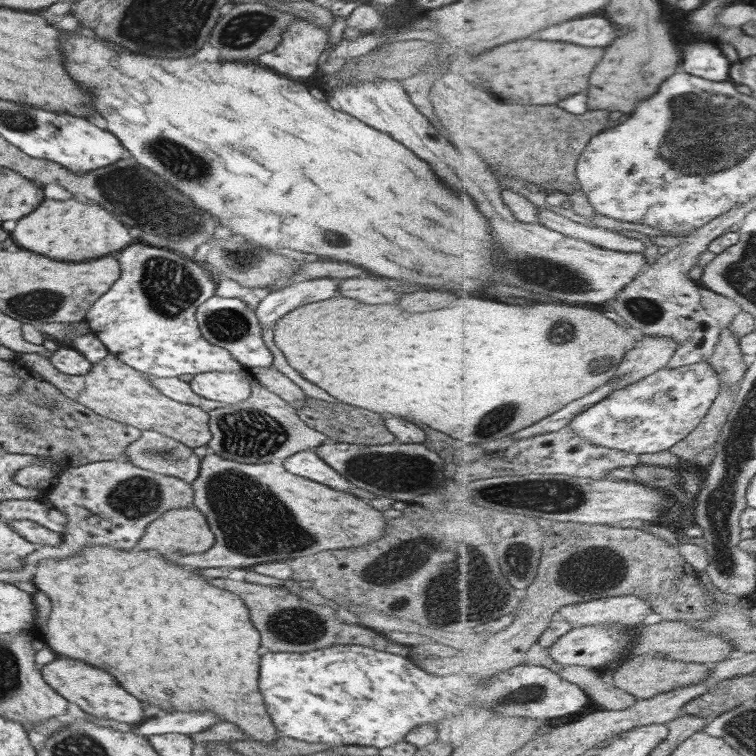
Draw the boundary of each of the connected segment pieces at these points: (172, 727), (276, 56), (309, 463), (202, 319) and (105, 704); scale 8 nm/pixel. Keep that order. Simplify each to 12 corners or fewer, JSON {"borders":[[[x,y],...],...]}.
{"borders":[[[210,712],[144,720],[136,734],[193,735],[224,720]],[[297,18],[262,66],[310,78],[328,49],[329,28]],[[313,450],[285,458],[288,472],[330,488],[353,487]],[[214,294],[195,315],[203,337],[247,370],[272,365],[255,308]],[[60,658],[44,680],[96,718],[133,724],[142,704],[112,674]]]}

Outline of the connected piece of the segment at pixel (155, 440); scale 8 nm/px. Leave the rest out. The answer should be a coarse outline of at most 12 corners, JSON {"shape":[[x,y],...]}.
{"shape":[[141,431],[125,456],[141,469],[189,483],[202,459],[189,446]]}

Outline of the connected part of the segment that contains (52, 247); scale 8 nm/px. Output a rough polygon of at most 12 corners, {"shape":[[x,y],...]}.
{"shape":[[44,200],[20,218],[20,248],[66,262],[132,242],[100,206]]}

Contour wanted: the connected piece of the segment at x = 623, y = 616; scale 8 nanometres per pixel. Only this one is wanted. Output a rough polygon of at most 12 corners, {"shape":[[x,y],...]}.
{"shape":[[630,595],[566,605],[559,618],[578,627],[637,626],[655,611]]}

